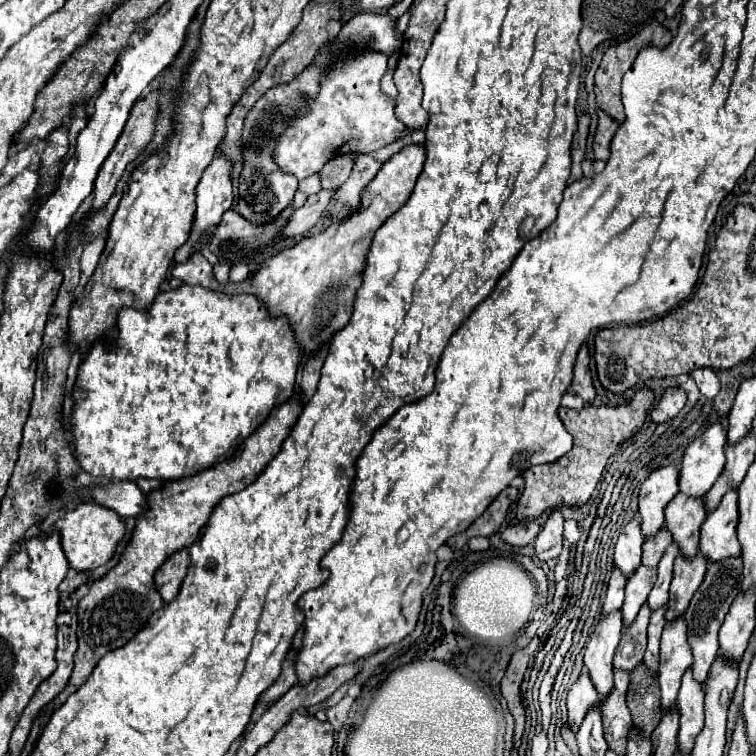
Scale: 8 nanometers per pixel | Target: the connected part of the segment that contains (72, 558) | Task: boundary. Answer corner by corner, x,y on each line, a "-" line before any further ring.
83,502
83,504
77,504
77,508
67,510
63,518
53,522
51,528
61,536
61,546
67,562
71,564
73,570
79,570
79,572
95,570
97,566
103,566
105,562
109,562
119,540
125,534
125,526
113,510
101,508
99,504
91,504
91,502

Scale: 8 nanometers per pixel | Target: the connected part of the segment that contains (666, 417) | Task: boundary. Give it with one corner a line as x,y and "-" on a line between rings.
677,386
677,388
667,388
661,396
661,400
653,406
651,410
651,420
655,424
661,424
661,422
669,422
673,420
679,410
685,406
687,402
687,394

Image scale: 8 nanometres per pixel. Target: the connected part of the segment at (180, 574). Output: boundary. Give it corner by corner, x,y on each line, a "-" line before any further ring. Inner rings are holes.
187,548
179,550
179,552
173,552
163,562
163,566
157,568
155,588
159,590
165,604
169,604
177,596
179,586
181,586
185,574
187,574
187,568
189,568
189,550

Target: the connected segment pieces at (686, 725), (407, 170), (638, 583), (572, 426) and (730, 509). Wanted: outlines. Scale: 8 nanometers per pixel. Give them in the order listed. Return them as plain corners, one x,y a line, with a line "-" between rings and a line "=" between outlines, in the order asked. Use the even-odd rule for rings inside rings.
691,668
683,674
677,708
681,714
679,750
691,754
697,734
703,730
703,686
693,678
=
409,144
409,146
405,146
391,160
387,160
383,164
383,168
379,170
379,174
369,182
369,186
365,188
365,192
361,196
361,206
359,206
359,210
351,218
347,218
345,222
329,226
321,234
307,236
299,244
295,244
291,248
285,248
283,252
267,258
267,260
273,260
273,262
261,262
261,268
249,280
245,280
245,282
239,282
239,284
233,284
233,282
219,284
213,278
213,274
211,274
213,266
199,252
191,254
187,262
175,264
175,268
171,270
171,274
173,274
173,278
179,278
183,284
199,284
203,288
225,292
225,294
253,294
255,298
259,298
263,302
263,306
267,308
269,316
275,316
275,318
277,316
285,316
289,320
289,326
291,326
291,330
295,334
297,346
303,350
305,356
311,354
311,352
317,352
323,344
331,342
331,338
333,338
335,332
339,332
343,326
347,326
347,322
349,322
349,318
353,314
355,294
357,294
359,286
363,284
365,258
367,258
367,252
371,248
373,234
375,234
375,230
389,216
393,216
407,202
407,198
413,192
415,180
417,180
417,176
423,170
423,162
425,162
425,144
=
639,566
629,578
627,578
627,586
625,586
625,602
623,602
623,620
625,624
635,620
635,614
639,612
639,608
643,606
643,602
647,600
651,586
655,584
657,578
657,570
647,568
647,566
=
641,388
635,394
635,398
623,406
595,408
587,404
581,410
559,408
559,418
573,436
573,448
563,458
551,464
531,466
523,472
525,488
517,502
515,518
519,522
525,522
541,516
545,510
555,510
561,506
583,506
591,498
609,456
619,448
621,442
631,438
645,424
647,410
651,408
651,404
653,404
653,392
649,388
=
729,490
719,506
707,514
701,526
701,544
699,550
707,556
709,562
719,562
727,556
739,556
741,546
735,534
739,520
737,510
737,490

